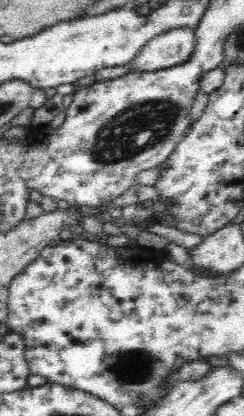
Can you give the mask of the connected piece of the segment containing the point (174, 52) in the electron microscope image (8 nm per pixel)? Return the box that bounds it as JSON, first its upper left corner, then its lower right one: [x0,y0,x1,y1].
[128,27,195,72]

